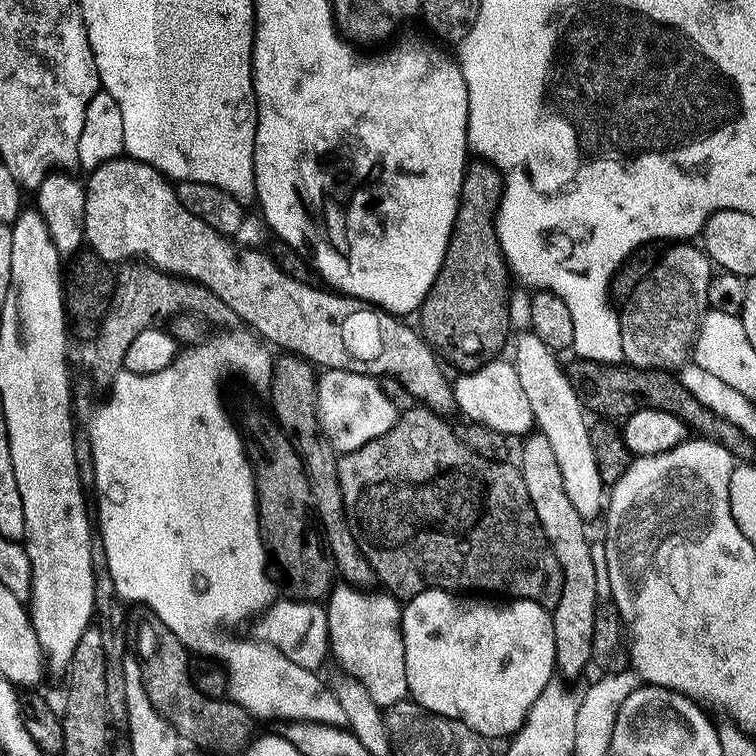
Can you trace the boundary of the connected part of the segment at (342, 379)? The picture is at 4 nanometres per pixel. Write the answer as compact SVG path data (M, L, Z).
M342 370L325 371L318 379L318 414L320 426L337 453L362 450L370 442L382 438L396 425L396 404L384 393L379 379Z

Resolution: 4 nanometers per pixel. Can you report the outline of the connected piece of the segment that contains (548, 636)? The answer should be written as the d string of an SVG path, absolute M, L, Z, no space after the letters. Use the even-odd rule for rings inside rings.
M427 592L418 598L407 601L406 607L403 609L403 614L408 691L411 699L419 702L426 710L430 710L434 714L445 716L451 720L460 720L467 728L472 728L480 736L492 738L497 728L498 731L505 732L508 738L512 738L524 727L525 722L528 721L528 715L532 713L532 704L529 703L527 696L528 676L548 676L544 678L552 678L555 677L558 672L556 666L556 635L554 634L552 612L542 607L542 605L535 604L529 600L500 602L504 604L487 604L484 600L487 599L465 598L463 595L450 592Z

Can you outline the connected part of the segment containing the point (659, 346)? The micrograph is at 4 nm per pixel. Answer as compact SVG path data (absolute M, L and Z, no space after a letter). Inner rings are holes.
M676 242L637 286L620 312L620 333L625 361L643 372L675 373L694 356L700 324L709 311L708 291L714 265L703 247Z

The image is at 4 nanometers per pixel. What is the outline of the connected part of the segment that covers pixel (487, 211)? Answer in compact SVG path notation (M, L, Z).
M493 164L467 165L445 261L418 313L418 328L424 341L437 353L445 352L454 367L464 368L460 370L475 370L493 363L499 357L496 355L509 347L513 335L512 312L508 309L510 269L496 229L503 197L504 177Z

